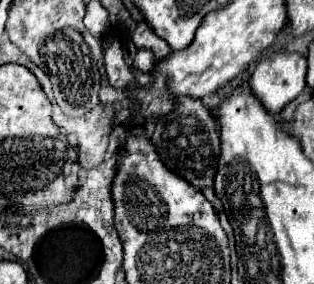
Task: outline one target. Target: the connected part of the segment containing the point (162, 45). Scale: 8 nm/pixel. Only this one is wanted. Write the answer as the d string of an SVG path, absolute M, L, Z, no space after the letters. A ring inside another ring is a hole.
M140 22L140 24L138 24L138 28L136 28L134 36L132 36L132 42L134 42L138 48L148 48L148 50L152 50L156 62L162 60L164 56L168 56L168 54L172 52L172 48L166 44L166 40L162 40L160 36L156 36L146 22Z

